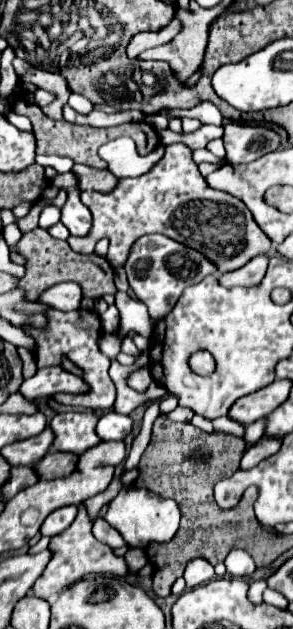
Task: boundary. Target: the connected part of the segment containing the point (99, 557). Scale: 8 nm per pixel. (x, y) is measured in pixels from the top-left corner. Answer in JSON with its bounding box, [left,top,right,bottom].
[33,502,127,600]

